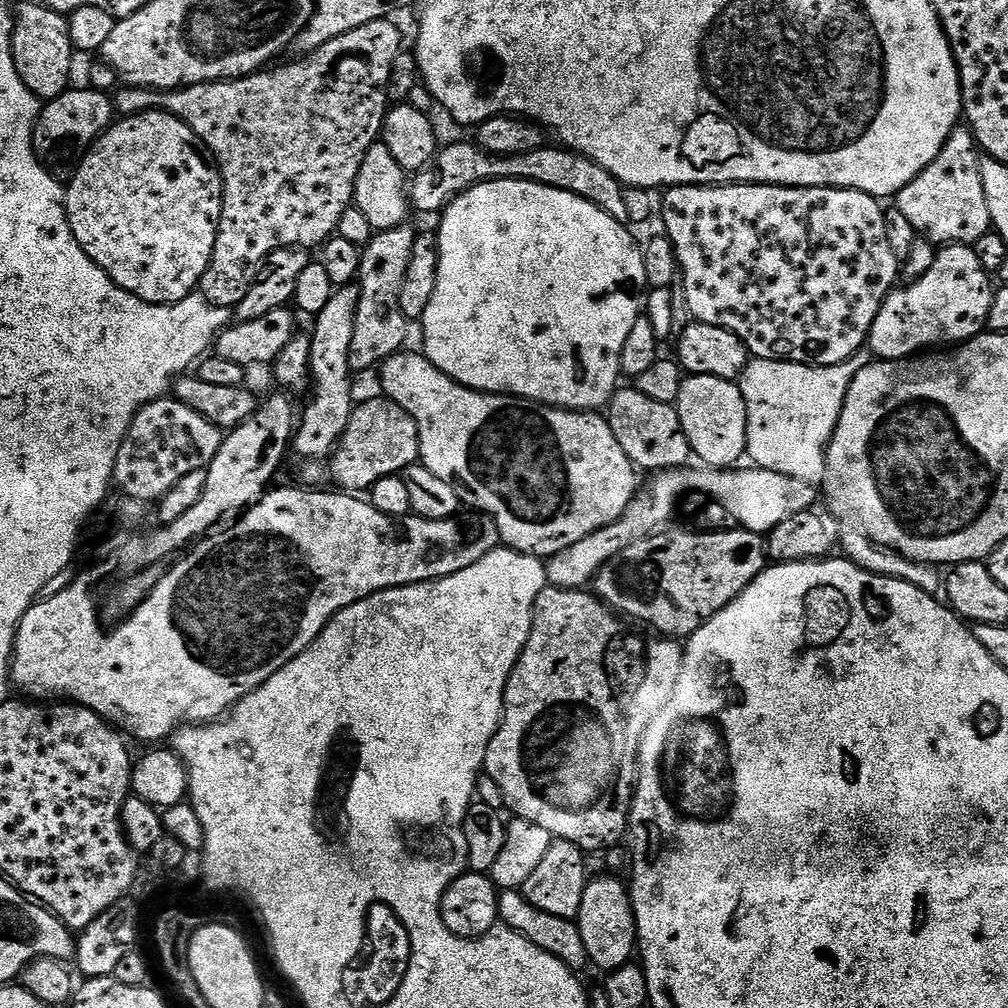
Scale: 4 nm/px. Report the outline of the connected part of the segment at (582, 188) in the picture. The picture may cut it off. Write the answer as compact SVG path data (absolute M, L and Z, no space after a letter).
M475 142L452 144L449 148L441 147L425 168L415 169L410 180L411 205L424 212L440 214L452 205L456 196L476 184L487 180L529 180L580 196L586 202L601 208L603 212L611 214L618 223L627 225L630 221L630 210L626 208L625 185L621 184L618 178L614 178L610 170L598 166L598 162L594 162L584 153L574 152L563 146L555 147L545 146L513 156L499 156L487 152Z

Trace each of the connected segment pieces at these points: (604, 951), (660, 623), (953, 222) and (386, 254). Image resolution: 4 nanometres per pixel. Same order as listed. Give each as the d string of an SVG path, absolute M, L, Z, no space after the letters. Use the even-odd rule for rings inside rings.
M612 876L589 879L582 894L582 910L578 917L582 942L586 942L589 961L604 968L605 973L613 972L633 959L638 948L636 938L636 915L632 909L632 897L627 883Z
M739 526L719 532L668 531L661 530L644 540L636 540L626 546L626 550L607 560L596 574L594 592L621 617L633 616L668 638L687 638L760 576L766 567L766 540L761 533L745 532Z
M957 127L948 135L943 150L894 197L895 207L906 214L910 226L923 239L937 246L950 244L975 245L992 228L990 206L986 202L986 190L982 186L980 162L976 139L967 127Z
M412 226L376 232L362 250L358 275L360 301L356 315L356 333L350 350L353 373L360 374L372 367L375 369L407 345L404 343L408 340L410 321L406 314L402 314L400 295L402 282L406 278L406 266L410 266L410 254L414 254L417 235L417 229L412 229Z

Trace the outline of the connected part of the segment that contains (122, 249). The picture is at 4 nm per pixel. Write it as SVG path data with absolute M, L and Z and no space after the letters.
M140 112L136 116L125 116L117 119L112 127L107 128L98 139L96 139L82 162L71 173L66 184L64 194L64 209L70 222L70 230L74 230L74 238L86 250L86 254L102 270L108 272L108 277L122 290L142 298L147 304L177 304L193 295L199 289L202 274L212 261L214 246L216 245L216 231L220 229L220 215L222 214L222 202L224 201L224 183L220 177L220 169L216 167L209 151L196 135L190 126L172 116L168 112Z

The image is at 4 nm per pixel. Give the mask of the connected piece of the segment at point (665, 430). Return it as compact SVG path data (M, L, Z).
M634 386L624 387L617 387L616 393L606 405L606 419L610 430L614 430L614 438L618 438L618 446L626 450L637 469L649 468L647 471L652 474L665 468L685 467L693 451L675 407L654 402L654 398L646 398L646 394Z

